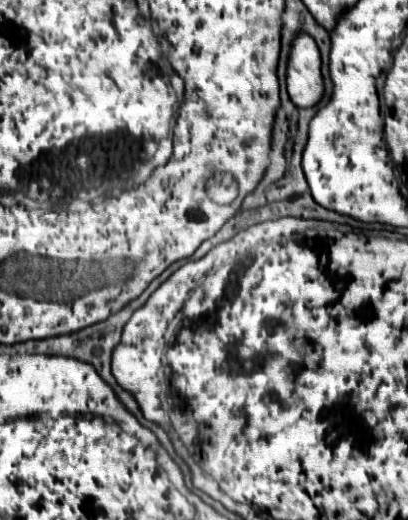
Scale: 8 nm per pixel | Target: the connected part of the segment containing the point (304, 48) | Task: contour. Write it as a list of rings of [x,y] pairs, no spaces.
[[[301,32],[291,44],[287,62],[287,92],[291,100],[303,108],[317,104],[323,96],[319,48],[311,36]]]

